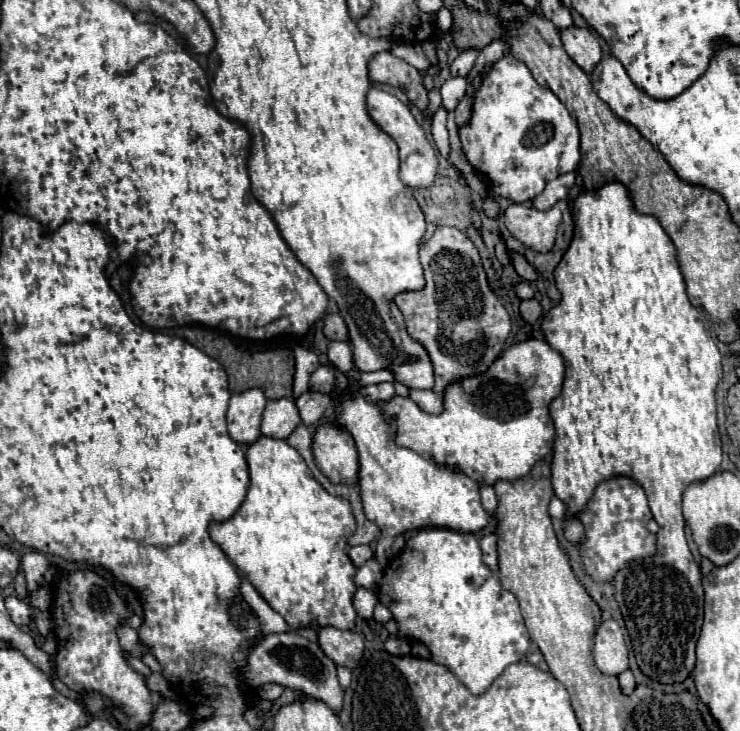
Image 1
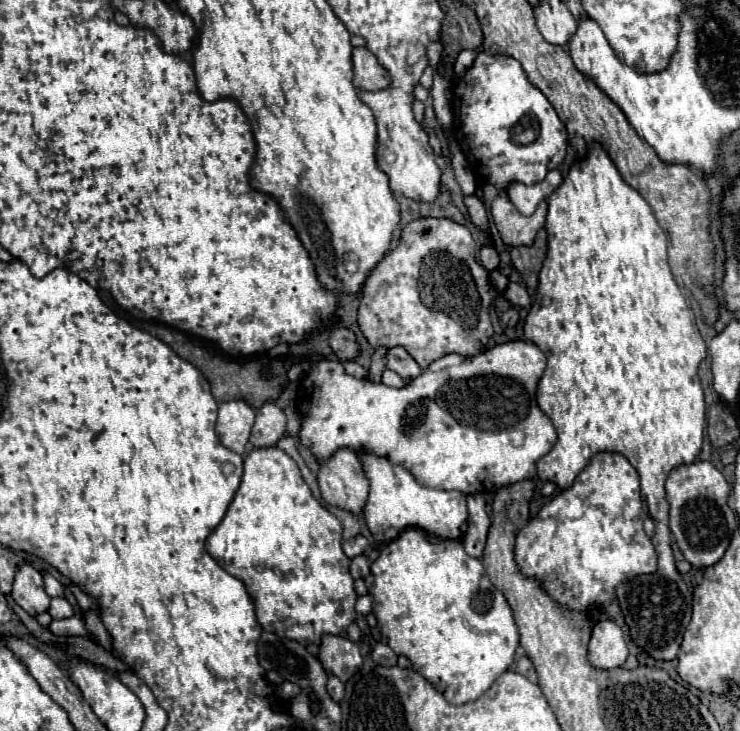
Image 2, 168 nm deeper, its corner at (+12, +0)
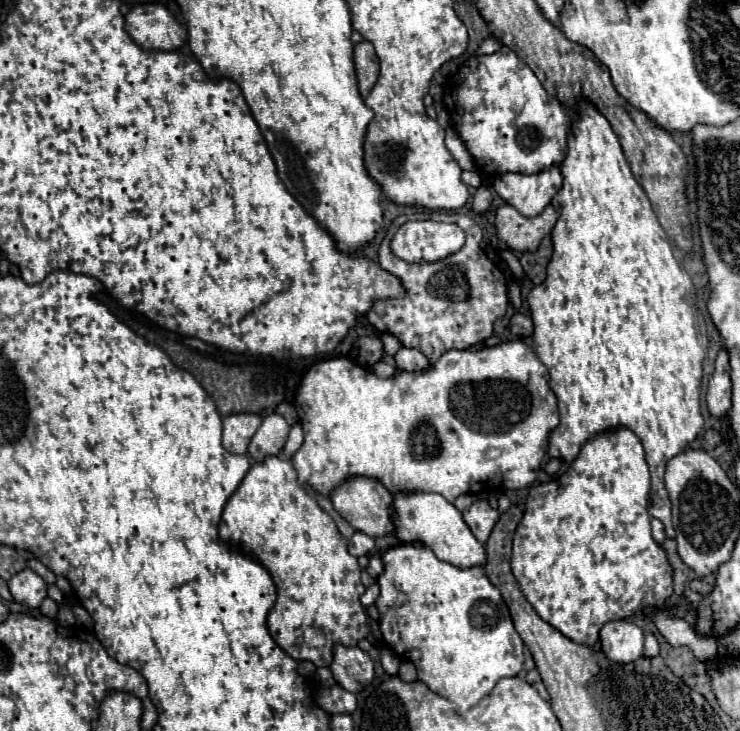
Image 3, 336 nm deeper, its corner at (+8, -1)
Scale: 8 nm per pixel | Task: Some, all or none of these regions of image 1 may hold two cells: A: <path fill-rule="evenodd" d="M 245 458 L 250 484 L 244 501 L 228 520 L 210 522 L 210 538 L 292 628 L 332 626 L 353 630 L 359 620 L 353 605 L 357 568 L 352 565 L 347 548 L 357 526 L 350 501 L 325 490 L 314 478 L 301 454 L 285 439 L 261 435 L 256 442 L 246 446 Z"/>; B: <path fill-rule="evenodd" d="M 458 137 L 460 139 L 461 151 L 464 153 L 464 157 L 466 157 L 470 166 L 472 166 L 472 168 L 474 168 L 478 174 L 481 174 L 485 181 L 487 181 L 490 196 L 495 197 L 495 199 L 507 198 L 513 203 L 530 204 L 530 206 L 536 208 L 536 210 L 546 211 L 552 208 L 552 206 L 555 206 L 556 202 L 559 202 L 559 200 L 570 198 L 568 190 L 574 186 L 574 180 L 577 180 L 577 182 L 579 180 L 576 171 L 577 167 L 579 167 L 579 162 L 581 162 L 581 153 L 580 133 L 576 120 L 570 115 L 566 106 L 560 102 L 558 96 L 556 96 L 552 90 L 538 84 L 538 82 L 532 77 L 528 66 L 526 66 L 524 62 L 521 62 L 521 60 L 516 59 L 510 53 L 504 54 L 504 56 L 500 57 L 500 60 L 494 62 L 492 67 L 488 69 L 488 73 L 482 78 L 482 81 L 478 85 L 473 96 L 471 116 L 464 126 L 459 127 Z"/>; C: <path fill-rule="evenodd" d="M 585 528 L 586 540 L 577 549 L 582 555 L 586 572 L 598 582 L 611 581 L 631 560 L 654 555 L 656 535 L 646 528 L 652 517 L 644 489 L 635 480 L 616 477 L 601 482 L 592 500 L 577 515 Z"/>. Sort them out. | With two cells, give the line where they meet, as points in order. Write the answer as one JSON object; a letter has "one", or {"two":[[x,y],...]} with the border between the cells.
{"A":"one","B":{"two":[[575,172],[563,172],[551,179],[530,203]]},"C":"one"}

